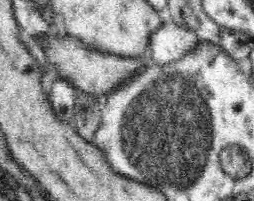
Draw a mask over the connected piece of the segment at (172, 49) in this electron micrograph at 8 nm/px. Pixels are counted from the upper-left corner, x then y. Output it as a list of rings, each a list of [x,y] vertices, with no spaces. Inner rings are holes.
[[[176,23],[162,24],[150,36],[147,56],[156,66],[164,66],[181,60],[186,54],[196,52],[202,46],[202,40],[194,31],[188,30]]]

